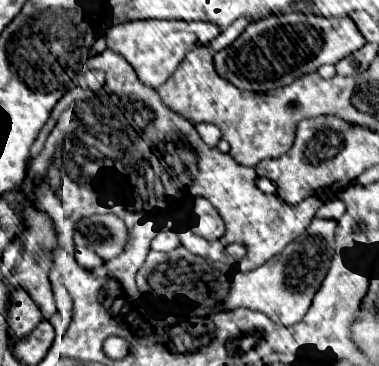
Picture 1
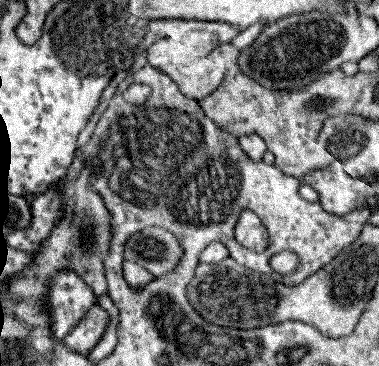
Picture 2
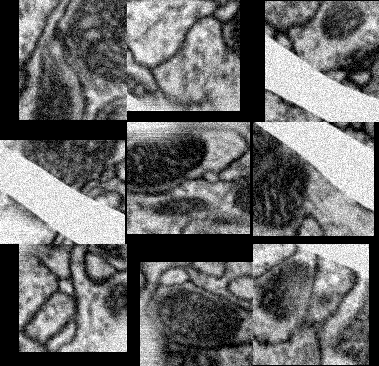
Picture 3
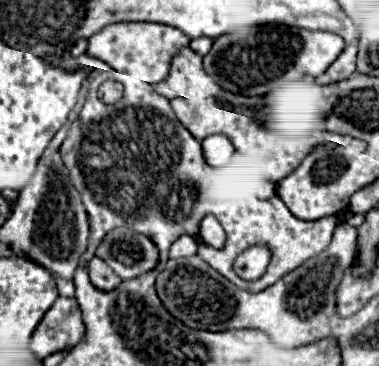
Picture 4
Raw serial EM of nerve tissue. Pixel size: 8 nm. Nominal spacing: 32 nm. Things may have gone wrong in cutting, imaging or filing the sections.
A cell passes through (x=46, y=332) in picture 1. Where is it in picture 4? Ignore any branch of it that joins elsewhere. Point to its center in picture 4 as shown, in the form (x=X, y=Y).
(x=62, y=328)

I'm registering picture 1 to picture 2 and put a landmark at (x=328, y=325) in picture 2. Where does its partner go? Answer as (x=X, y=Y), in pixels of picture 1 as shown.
(x=279, y=315)

